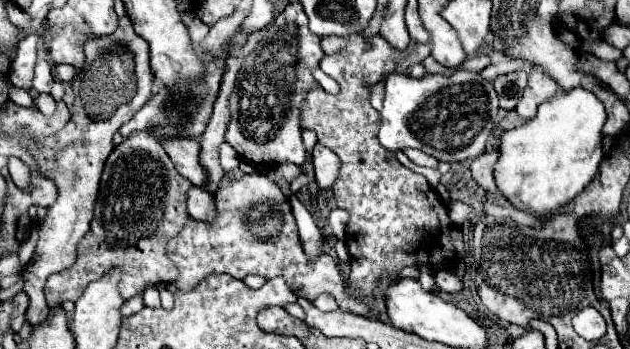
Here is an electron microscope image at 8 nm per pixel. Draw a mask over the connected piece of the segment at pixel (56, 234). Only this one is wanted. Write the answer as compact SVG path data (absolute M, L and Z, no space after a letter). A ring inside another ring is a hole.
M127 16L119 20L115 34L87 42L85 56L87 60L83 70L79 70L73 78L75 102L71 108L71 120L61 132L45 138L45 142L41 142L39 146L33 146L33 142L29 142L33 158L39 158L41 172L59 188L57 202L49 208L47 218L38 224L39 242L35 255L22 274L25 278L23 292L29 296L29 308L25 316L31 326L43 322L49 314L49 306L43 294L45 280L51 274L75 264L77 244L89 232L89 222L93 218L93 206L99 190L99 178L105 160L113 150L113 134L151 96L153 74L149 68L149 46L141 36L135 34Z

